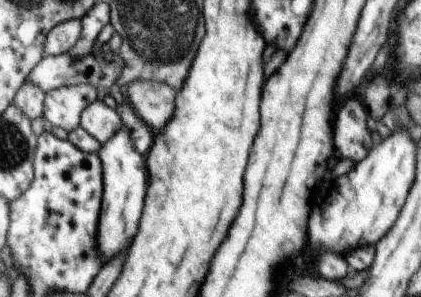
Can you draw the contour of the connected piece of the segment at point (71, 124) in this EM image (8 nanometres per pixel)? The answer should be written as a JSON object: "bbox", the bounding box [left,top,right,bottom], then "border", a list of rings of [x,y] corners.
{"bbox":[43,83,100,132],"border":[[[86,83],[49,90],[45,94],[43,117],[48,127],[60,126],[72,132],[80,124],[82,111],[100,96],[97,89]]]}

